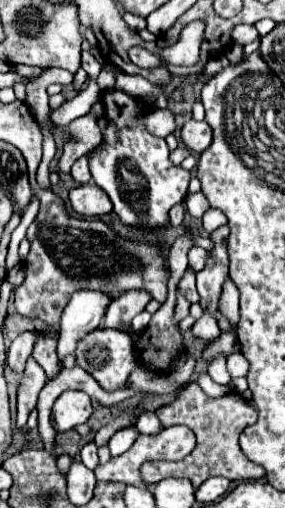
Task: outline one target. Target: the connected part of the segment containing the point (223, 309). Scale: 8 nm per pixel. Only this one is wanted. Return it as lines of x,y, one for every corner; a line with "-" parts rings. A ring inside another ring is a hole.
226,279
226,285
224,285
222,295
220,295
218,309
220,309
220,313
224,313
232,321
234,327
236,327
236,321
239,319
239,299
240,294
236,285
230,279

